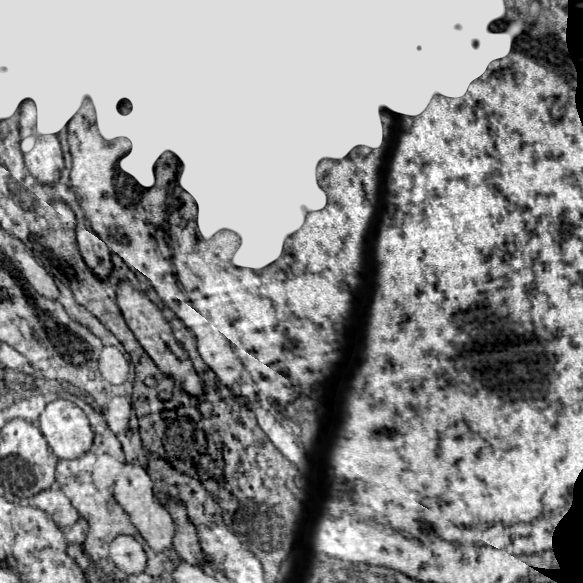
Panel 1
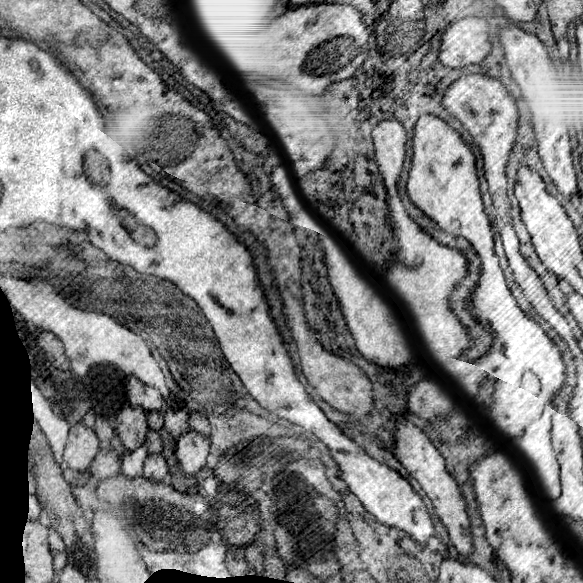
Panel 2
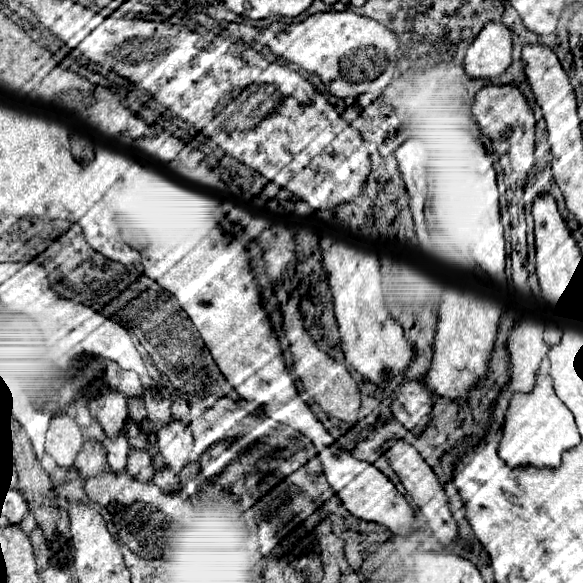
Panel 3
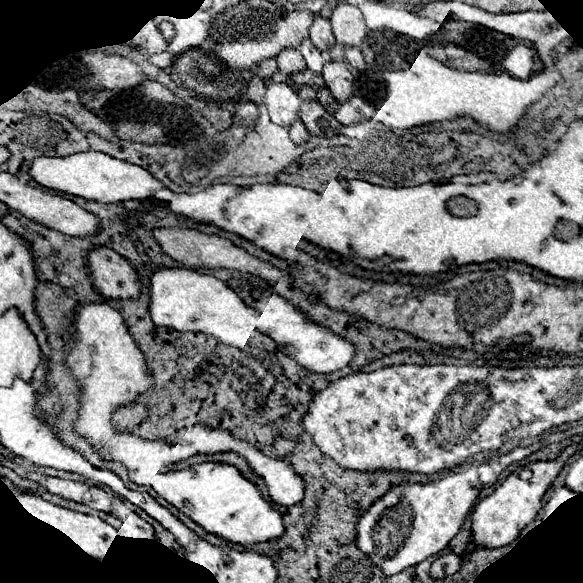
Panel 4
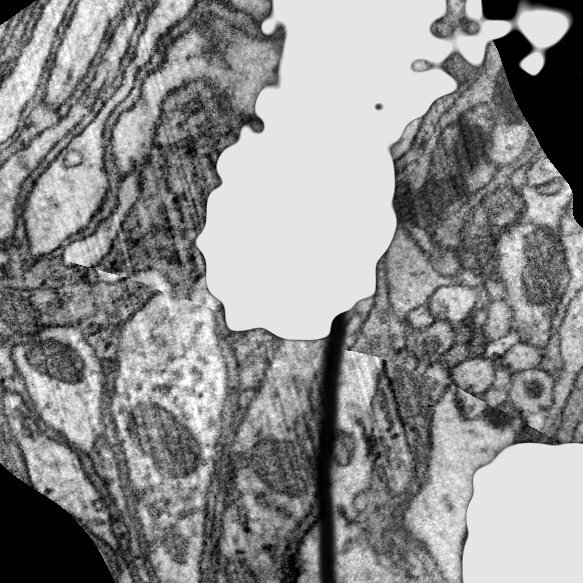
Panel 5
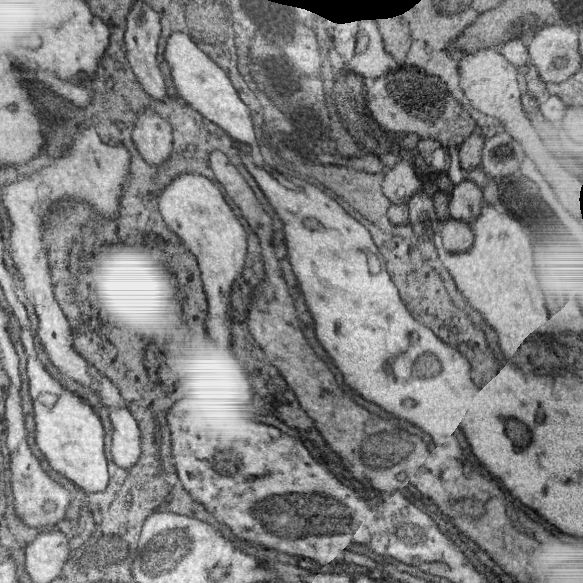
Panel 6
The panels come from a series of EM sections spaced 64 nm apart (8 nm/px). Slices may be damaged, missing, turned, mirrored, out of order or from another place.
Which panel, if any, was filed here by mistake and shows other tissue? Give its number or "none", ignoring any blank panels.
1

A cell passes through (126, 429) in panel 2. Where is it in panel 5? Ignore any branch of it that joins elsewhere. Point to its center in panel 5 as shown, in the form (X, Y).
(473, 376)

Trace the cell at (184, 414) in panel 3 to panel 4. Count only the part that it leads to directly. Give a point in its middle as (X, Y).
(299, 135)

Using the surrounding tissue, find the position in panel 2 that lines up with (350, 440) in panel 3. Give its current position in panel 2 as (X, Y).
(370, 443)

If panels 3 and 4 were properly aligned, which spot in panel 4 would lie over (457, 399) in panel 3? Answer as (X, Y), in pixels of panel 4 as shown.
(94, 318)

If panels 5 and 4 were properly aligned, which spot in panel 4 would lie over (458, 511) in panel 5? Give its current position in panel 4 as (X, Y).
(485, 93)

